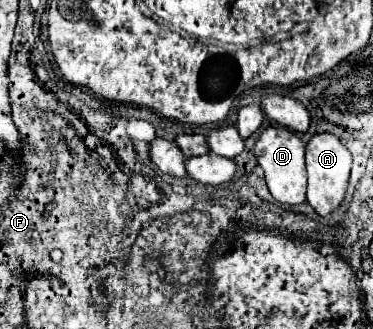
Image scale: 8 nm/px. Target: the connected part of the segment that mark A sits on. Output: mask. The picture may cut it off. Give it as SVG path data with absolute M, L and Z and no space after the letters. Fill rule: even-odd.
M319 133L313 135L313 139L307 143L307 203L321 215L327 217L335 209L341 207L347 185L349 185L349 171L351 171L351 153L349 149L331 133Z

